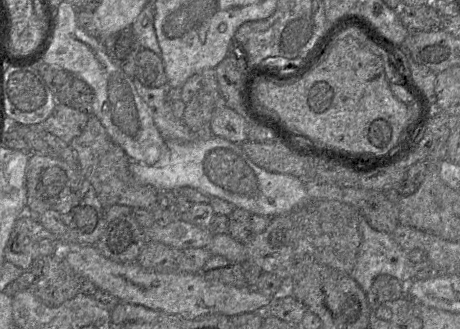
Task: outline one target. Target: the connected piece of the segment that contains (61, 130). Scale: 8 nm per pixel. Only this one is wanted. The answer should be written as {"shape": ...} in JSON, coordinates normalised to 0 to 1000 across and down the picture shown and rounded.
{"shape":[[[124,313],[111,350],[91,374],[91,389],[152,435],[187,386],[196,350],[180,337]]]}

